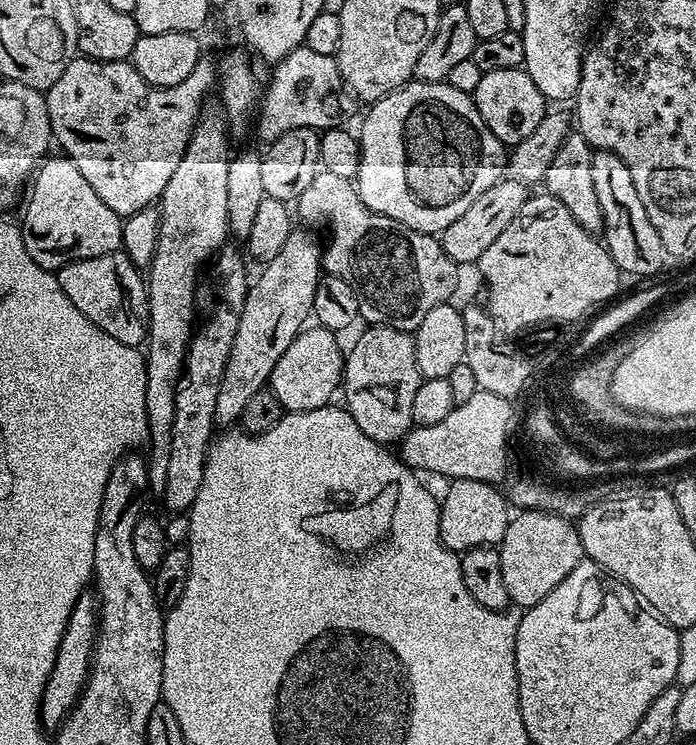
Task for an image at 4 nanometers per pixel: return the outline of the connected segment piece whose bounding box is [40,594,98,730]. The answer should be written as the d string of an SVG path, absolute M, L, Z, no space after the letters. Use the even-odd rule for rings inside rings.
M92 594L80 596L66 622L66 630L62 634L62 642L58 646L58 658L54 658L54 670L50 670L50 678L46 682L46 690L42 694L40 723L45 729L59 728L80 697L80 691L84 689L84 683L88 681L88 668L92 665L92 647L96 644L97 627L97 597Z

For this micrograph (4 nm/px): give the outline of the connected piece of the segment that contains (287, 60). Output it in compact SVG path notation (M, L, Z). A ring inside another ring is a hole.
M306 46L295 48L275 61L272 81L260 104L260 121L256 128L264 142L277 140L282 134L299 128L327 130L343 125L344 115L354 105L353 97L344 86L335 56L317 54Z

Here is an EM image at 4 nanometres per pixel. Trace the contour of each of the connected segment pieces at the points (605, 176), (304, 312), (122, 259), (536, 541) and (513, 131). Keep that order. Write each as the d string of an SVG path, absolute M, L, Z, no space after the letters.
M596 150L592 154L590 171L594 194L598 194L598 206L602 206L602 240L616 267L624 274L654 275L666 261L666 253L658 230L654 230L654 222L650 222L650 214L646 214L646 206L642 206L642 198L638 198L634 177L626 170L626 162L622 162L618 154Z
M293 230L286 246L278 250L278 258L263 265L260 277L249 287L248 297L240 311L238 334L234 334L234 350L226 362L226 374L218 390L214 406L215 423L232 426L246 410L254 394L265 391L278 358L286 354L286 346L309 323L312 316L314 290L322 275L322 248L308 232Z
M124 251L102 254L98 258L86 258L70 262L56 272L56 280L62 286L62 294L98 326L110 338L126 342L126 346L140 348L148 338L148 285L146 276L136 267Z
M520 510L509 519L498 551L506 594L509 601L520 610L530 609L542 602L542 598L546 598L546 594L550 594L550 590L554 590L554 586L558 586L558 582L562 582L562 578L566 578L566 574L570 574L570 570L574 570L574 566L585 559L579 527L553 512L537 510Z
M523 67L510 70L490 70L484 73L482 82L478 82L474 93L478 114L486 122L486 126L506 146L515 146L527 138L533 130L538 130L538 122L542 122L546 111L546 101L542 90L534 86L534 78Z

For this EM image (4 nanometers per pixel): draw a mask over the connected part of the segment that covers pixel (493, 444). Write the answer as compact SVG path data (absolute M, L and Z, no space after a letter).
M476 391L466 402L456 405L442 422L434 422L434 426L413 427L412 431L399 441L399 459L403 460L409 468L421 470L425 468L436 476L448 476L453 480L487 480L495 481L495 476L504 472L504 467L510 464L510 439L508 440L508 416L510 409L507 400L500 398L498 394Z

